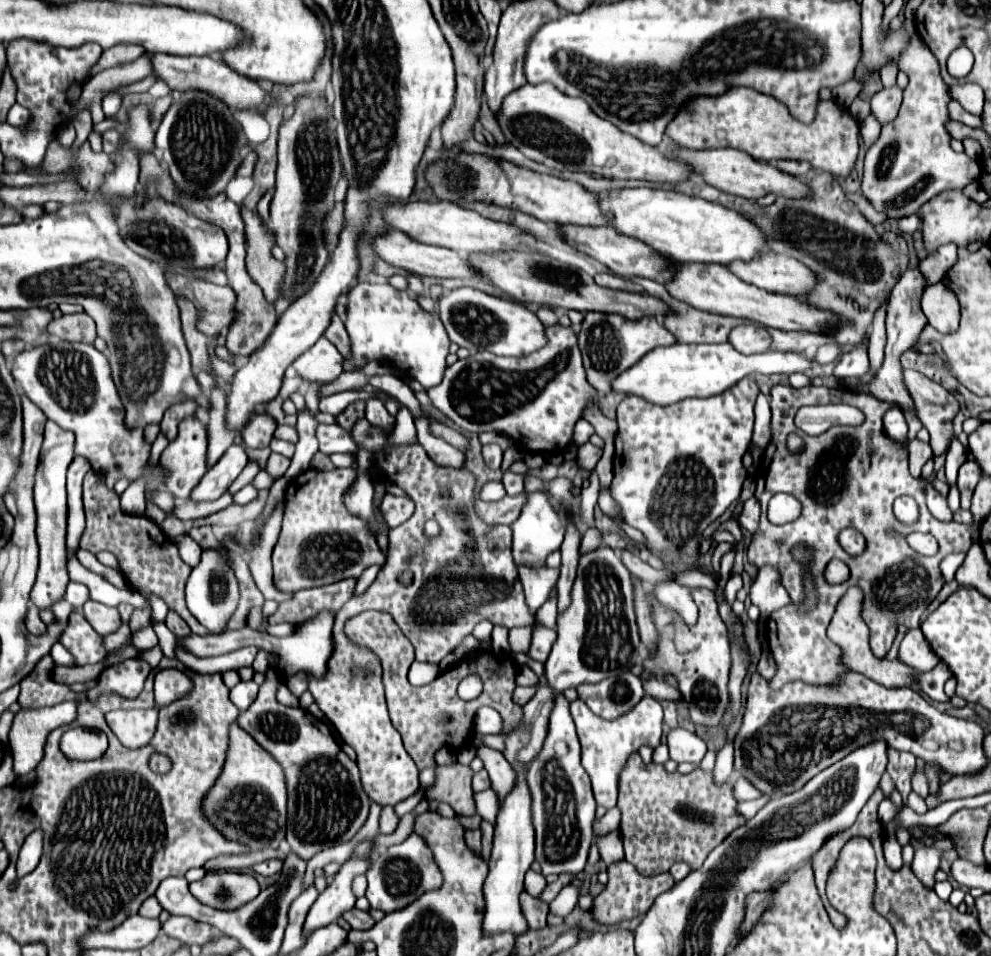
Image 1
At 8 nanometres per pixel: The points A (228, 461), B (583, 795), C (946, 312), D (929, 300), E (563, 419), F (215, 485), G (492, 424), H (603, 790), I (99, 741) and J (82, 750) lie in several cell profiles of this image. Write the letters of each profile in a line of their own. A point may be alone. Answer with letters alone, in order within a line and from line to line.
A F
B
C D
E G
H
I J

